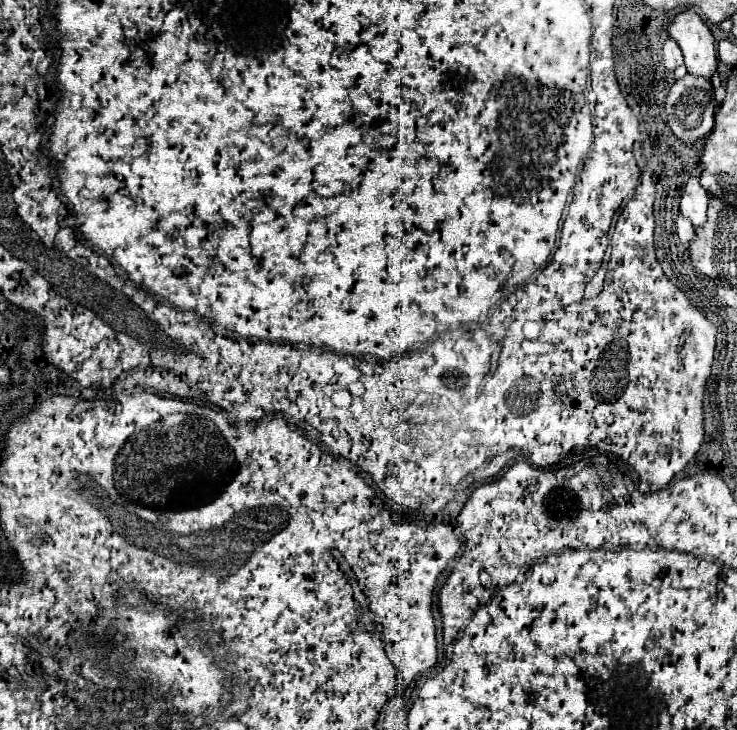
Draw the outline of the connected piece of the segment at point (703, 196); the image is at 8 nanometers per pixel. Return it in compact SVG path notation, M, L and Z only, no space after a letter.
M692 178L681 194L680 214L690 216L690 222L694 224L694 228L702 228L708 220L706 208L708 208L708 194L700 186L698 178Z

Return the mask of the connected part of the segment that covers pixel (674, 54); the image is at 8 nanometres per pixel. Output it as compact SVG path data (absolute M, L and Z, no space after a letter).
M672 38L666 40L662 52L664 52L664 60L662 62L664 62L664 66L668 70L674 70L674 68L678 68L682 64L682 50L678 50L678 44Z

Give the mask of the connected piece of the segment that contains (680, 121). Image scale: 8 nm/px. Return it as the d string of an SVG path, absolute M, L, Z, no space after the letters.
M686 74L684 78L676 80L666 96L666 112L668 112L668 126L672 126L672 132L684 140L686 144L696 142L698 138L704 138L712 126L714 126L714 110L716 110L716 100L714 100L714 88L712 82L700 76L690 76Z

